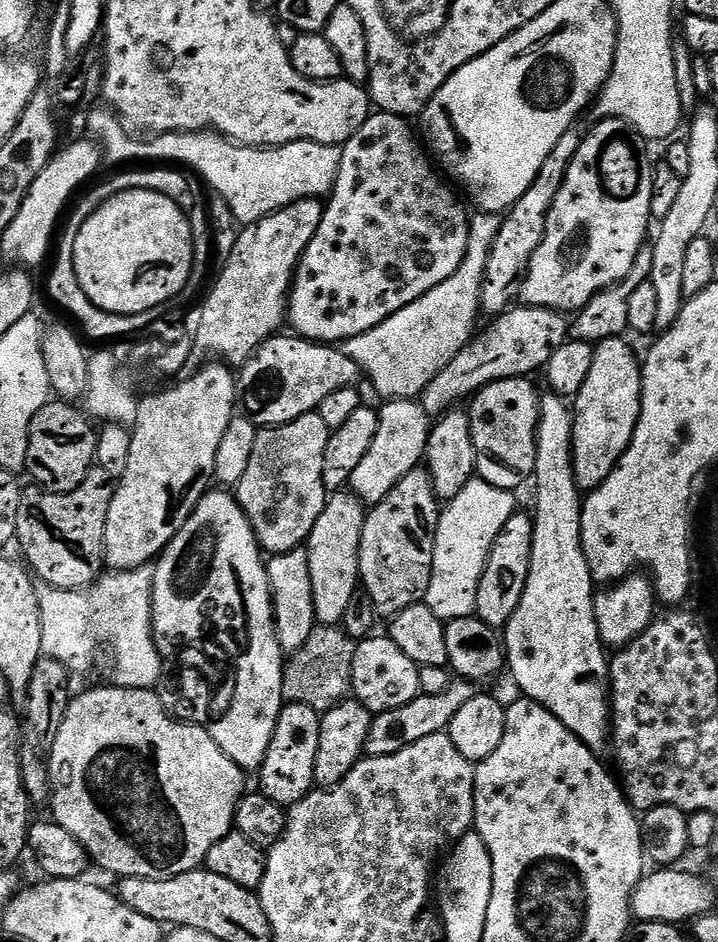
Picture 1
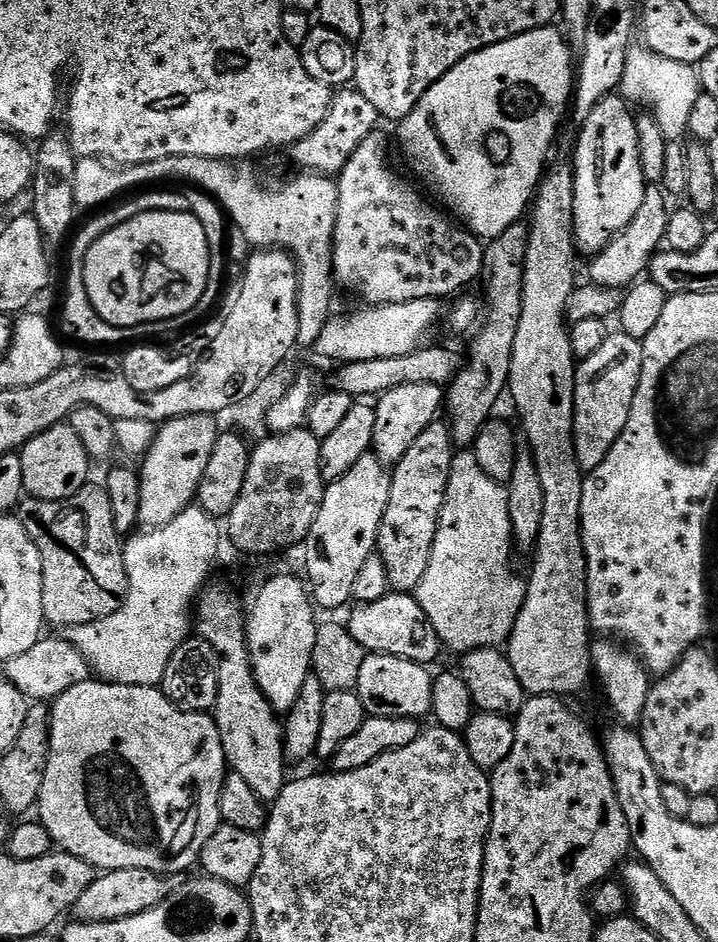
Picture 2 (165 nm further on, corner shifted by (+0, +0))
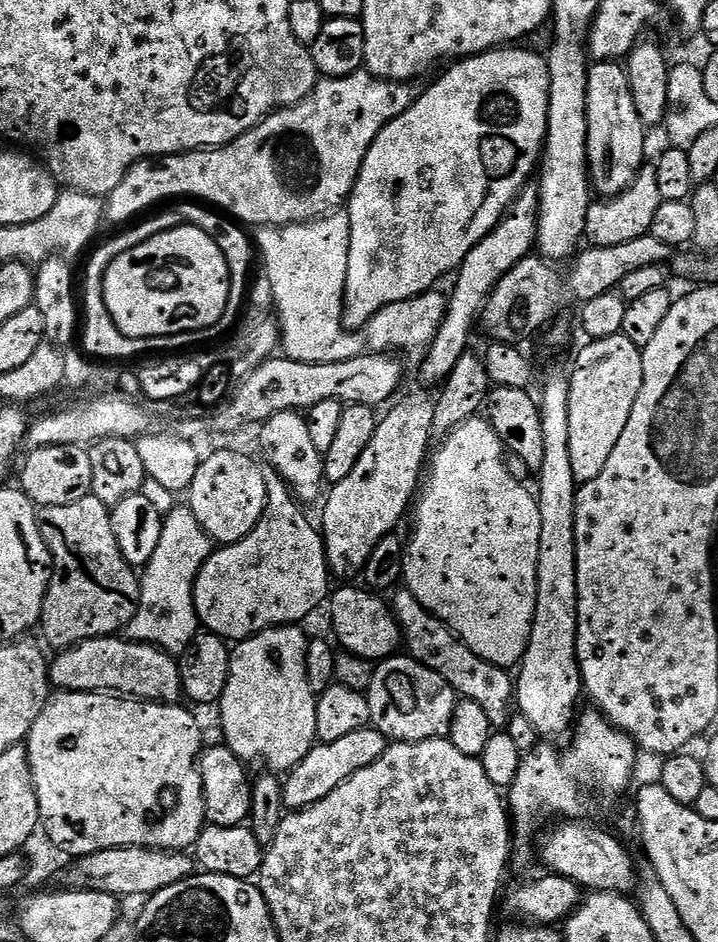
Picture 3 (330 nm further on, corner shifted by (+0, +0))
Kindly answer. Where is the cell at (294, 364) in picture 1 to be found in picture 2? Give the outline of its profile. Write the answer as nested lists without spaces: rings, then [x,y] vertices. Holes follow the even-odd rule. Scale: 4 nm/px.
[[[421,346],[410,354],[398,358],[374,358],[370,362],[354,362],[343,365],[336,376],[335,391],[345,392],[354,398],[379,398],[398,386],[420,386],[422,384],[451,384],[462,367],[461,357],[456,357],[448,348]]]

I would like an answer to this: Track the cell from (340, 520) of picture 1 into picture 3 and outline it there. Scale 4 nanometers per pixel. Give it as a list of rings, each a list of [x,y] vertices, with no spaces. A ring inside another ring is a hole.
[[[420,392],[395,404],[387,409],[389,412],[385,416],[383,413],[379,417],[374,438],[370,438],[366,450],[362,450],[362,458],[358,458],[354,470],[350,470],[342,482],[331,485],[332,493],[324,504],[322,535],[333,577],[352,576],[355,572],[357,575],[363,569],[376,543],[397,531],[408,503],[410,508],[421,487],[422,473],[430,456],[428,443],[434,437],[432,423],[436,401],[431,395]]]

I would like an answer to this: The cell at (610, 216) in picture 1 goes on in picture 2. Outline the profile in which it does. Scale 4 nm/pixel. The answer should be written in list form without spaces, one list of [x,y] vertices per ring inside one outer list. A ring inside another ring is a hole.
[[[623,95],[607,96],[594,114],[586,118],[579,129],[580,141],[576,144],[574,159],[574,210],[572,211],[572,235],[576,237],[577,253],[591,258],[602,251],[626,226],[630,218],[638,214],[646,181],[642,174],[642,162],[638,150],[637,117]]]

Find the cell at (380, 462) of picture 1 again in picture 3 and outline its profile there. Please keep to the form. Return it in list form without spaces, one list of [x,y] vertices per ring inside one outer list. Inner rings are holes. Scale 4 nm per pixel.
[[[532,186],[525,187],[512,203],[512,207],[505,212],[500,225],[490,234],[486,234],[486,238],[482,238],[482,242],[478,242],[478,246],[474,246],[474,250],[470,250],[470,254],[466,254],[466,258],[460,263],[454,276],[456,285],[452,288],[452,296],[450,292],[447,297],[448,310],[444,313],[444,321],[440,323],[439,332],[423,353],[425,356],[420,364],[420,376],[426,383],[443,385],[454,366],[458,366],[458,358],[462,358],[465,352],[469,351],[468,335],[472,332],[472,323],[475,320],[477,323],[481,317],[488,295],[519,260],[523,260],[533,251],[539,213],[539,191]]]

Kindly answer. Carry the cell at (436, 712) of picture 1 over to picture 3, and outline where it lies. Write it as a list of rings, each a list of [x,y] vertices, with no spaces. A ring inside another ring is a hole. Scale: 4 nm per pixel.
[[[371,726],[354,730],[354,734],[345,734],[329,744],[317,743],[308,751],[306,758],[302,758],[302,762],[298,762],[290,769],[283,781],[285,809],[308,808],[322,798],[326,798],[358,770],[370,766],[382,755],[385,747],[386,737],[377,728]]]

